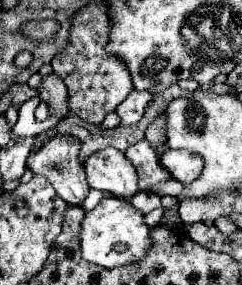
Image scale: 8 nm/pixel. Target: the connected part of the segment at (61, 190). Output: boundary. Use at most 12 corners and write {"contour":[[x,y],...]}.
{"contour":[[58,133],[30,153],[26,167],[46,177],[70,205],[90,187],[80,141]]}

